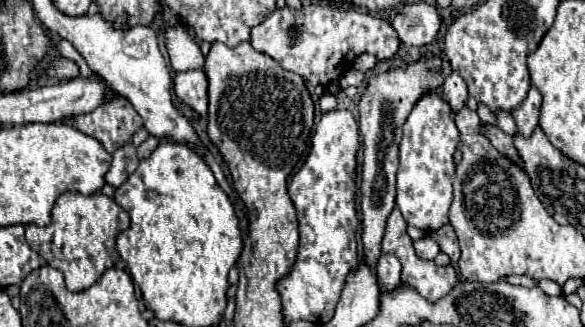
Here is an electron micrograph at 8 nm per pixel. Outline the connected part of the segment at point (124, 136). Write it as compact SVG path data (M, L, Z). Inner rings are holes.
M116 94L110 102L104 102L90 114L68 116L62 122L100 140L108 152L116 152L126 142L132 142L132 134L142 128L142 118L120 94Z

